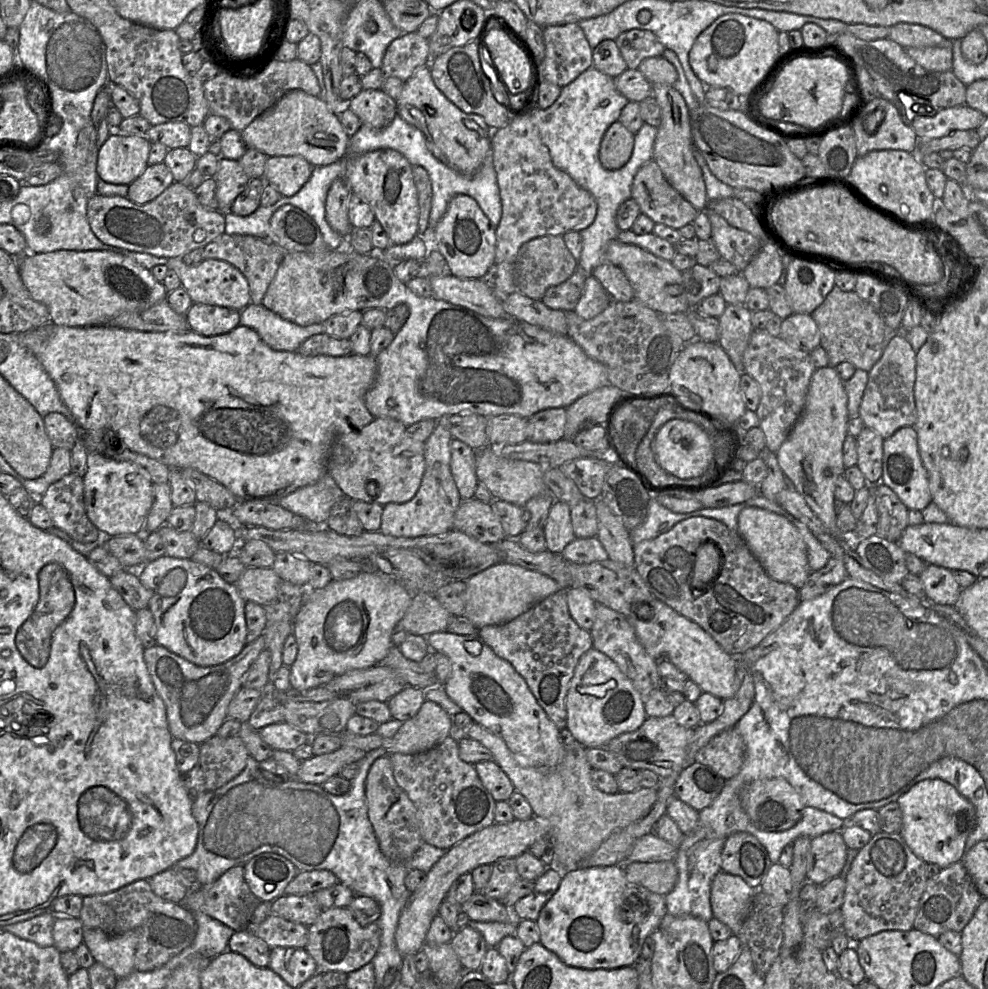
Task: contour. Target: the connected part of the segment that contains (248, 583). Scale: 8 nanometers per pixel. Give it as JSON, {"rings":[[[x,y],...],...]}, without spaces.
{"rings":[[[246,568],[235,586],[246,601],[255,602],[263,607],[272,603],[278,595],[282,579],[273,568]]]}

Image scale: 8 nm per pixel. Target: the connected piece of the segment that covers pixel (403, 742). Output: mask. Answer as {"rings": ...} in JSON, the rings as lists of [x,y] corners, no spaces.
{"rings":[[[425,700],[417,714],[413,718],[403,722],[393,738],[383,748],[386,748],[388,753],[402,754],[415,754],[428,751],[449,736],[451,724],[452,716],[435,702]]]}

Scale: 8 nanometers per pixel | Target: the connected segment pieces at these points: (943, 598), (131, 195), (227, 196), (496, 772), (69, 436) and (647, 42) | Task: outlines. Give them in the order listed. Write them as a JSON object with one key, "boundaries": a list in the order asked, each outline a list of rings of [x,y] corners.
{"boundaries":[[[[928,564],[919,574],[923,584],[924,598],[942,605],[955,605],[961,595],[962,588],[945,567]]],[[[162,162],[148,165],[144,172],[128,186],[127,197],[136,204],[155,199],[174,182],[170,169]]],[[[219,157],[218,169],[212,178],[216,183],[216,199],[221,212],[230,211],[234,200],[250,181],[238,160],[224,157]]],[[[480,761],[474,767],[481,783],[495,801],[507,801],[515,792],[512,782],[495,761]]],[[[52,412],[47,414],[43,421],[53,448],[65,448],[71,451],[82,433],[73,419],[62,413]]],[[[641,29],[623,32],[615,42],[629,69],[638,69],[644,59],[662,56],[666,49],[652,31]]]]}

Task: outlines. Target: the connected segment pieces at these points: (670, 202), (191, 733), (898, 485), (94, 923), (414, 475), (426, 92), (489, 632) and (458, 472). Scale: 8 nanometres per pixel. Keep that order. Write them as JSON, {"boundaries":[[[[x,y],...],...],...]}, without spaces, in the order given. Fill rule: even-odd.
{"boundaries":[[[[654,159],[637,171],[631,198],[655,223],[674,229],[692,223],[698,214],[696,208],[670,185]]],[[[264,635],[246,644],[232,659],[214,666],[197,666],[185,658],[156,644],[145,648],[144,660],[154,687],[164,702],[168,728],[173,738],[198,745],[214,736],[227,718],[228,706],[242,687],[242,680],[251,664],[266,649]]],[[[902,427],[884,440],[881,483],[891,488],[909,510],[922,511],[932,502],[928,474],[921,461],[914,427]]],[[[147,879],[137,880],[106,894],[83,897],[79,919],[84,928],[100,929],[110,936],[141,928],[141,938],[134,957],[135,970],[153,971],[190,946],[197,934],[193,913],[183,904],[157,896]]],[[[375,418],[359,431],[339,435],[332,445],[326,473],[329,474],[343,493],[354,501],[377,503],[406,503],[417,493],[425,472],[425,442],[409,436],[407,426],[401,421],[390,418]]],[[[430,65],[416,68],[404,82],[396,104],[397,114],[421,131],[430,152],[449,168],[472,175],[488,156],[492,156],[493,130],[481,116],[463,112],[437,88],[431,76]]],[[[566,590],[548,596],[517,618],[500,625],[487,625],[478,630],[479,636],[500,658],[510,662],[524,678],[538,704],[548,718],[562,731],[567,725],[566,696],[580,657],[593,647],[589,631],[581,628],[571,617]]],[[[452,439],[450,449],[451,473],[460,497],[462,501],[473,499],[479,482],[476,476],[477,450],[457,439]]]]}

